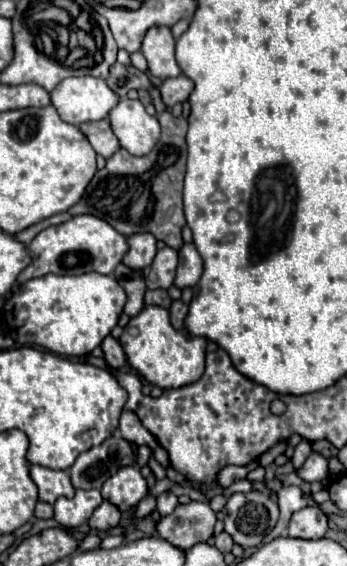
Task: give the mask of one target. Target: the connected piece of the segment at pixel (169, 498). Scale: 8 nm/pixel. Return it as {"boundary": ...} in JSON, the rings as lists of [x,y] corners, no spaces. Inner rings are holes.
{"boundary":[[[164,492],[156,498],[156,510],[160,512],[160,516],[170,514],[176,506],[178,506],[178,498],[172,492]]]}

